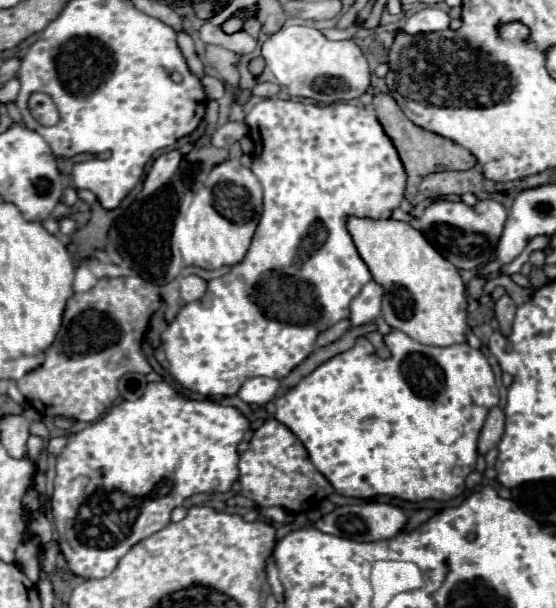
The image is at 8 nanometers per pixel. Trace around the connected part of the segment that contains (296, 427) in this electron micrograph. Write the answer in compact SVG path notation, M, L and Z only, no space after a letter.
M391 330L385 338L385 344L391 350L391 356L387 360L383 360L375 354L373 344L367 338L363 338L363 336L357 338L353 348L329 358L327 362L317 366L311 374L301 378L301 382L297 386L293 386L281 398L277 398L275 418L279 422L283 422L285 426L289 426L289 430L293 430L293 434L297 434L297 438L305 444L311 462L317 466L317 470L321 470L321 474L325 474L325 478L329 478L329 482L333 484L337 494L343 494L343 496L349 496L349 498L361 498L361 500L383 494L383 496L395 496L395 498L409 500L409 502L421 502L421 500L429 500L429 498L449 500L453 496L459 496L465 490L465 478L475 470L477 438L479 438L481 426L485 422L485 416L493 406L499 404L495 374L493 374L487 358L483 356L483 352L471 348L469 344L455 344L455 346L447 346L447 348L425 346L425 344L419 344L419 342L411 340L401 330Z

